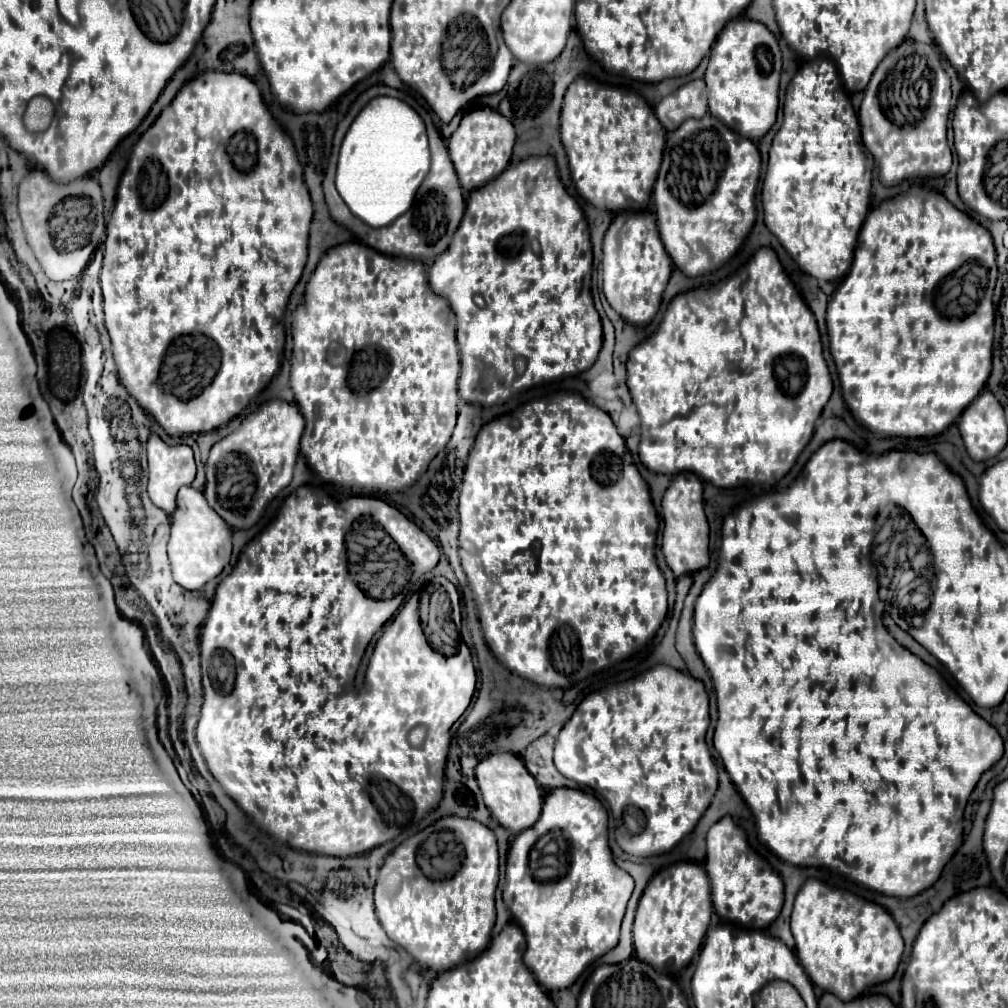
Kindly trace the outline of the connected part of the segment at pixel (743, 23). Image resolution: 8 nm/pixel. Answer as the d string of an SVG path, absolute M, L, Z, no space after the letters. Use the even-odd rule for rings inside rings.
M749 18L731 20L709 54L709 66L703 76L709 92L709 114L735 128L741 136L759 142L775 124L779 110L781 50L777 38L761 22Z

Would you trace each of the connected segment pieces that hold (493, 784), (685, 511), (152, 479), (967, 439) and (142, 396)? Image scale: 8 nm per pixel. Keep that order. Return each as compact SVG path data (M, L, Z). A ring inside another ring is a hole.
M509 752L491 754L479 762L479 766L475 768L475 776L477 776L483 800L489 808L491 816L503 828L507 828L511 834L519 834L521 830L531 828L539 820L541 806L543 806L543 792L537 786L535 778L527 772L521 758L517 758Z
M693 472L677 474L663 496L661 514L665 520L661 550L673 574L681 576L705 568L709 564L709 524L703 512L703 484L699 476L695 476Z
M151 434L147 442L149 456L149 498L167 512L175 512L175 498L181 486L195 478L195 460L189 446L167 446L159 436Z
M983 390L959 418L959 432L969 456L975 462L995 458L1007 444L1007 424L1001 404L989 390Z
M203 72L201 76L189 80L177 92L173 102L159 114L155 124L139 138L139 142L135 144L131 152L127 170L123 174L123 190L119 182L117 204L107 224L105 258L103 258L103 270L101 270L102 292L99 290L101 256L97 256L83 272L81 292L77 298L79 304L77 304L77 314L75 314L79 344L85 350L85 346L91 346L89 342L97 342L101 328L107 332L107 336L111 336L109 342L113 344L113 358L119 370L119 382L139 402L139 406L157 420L157 424L169 436L211 432L227 424L251 402L255 394L259 394L271 382L271 378L279 370L279 360L281 360L283 344L285 344L285 328L281 320L283 320L289 296L293 288L297 286L303 274L305 262L307 262L307 238L309 238L311 218L313 218L313 206L311 206L307 186L303 182L303 168L297 158L293 140L283 132L283 128L269 114L267 106L261 100L259 88L247 76L237 74L237 72L231 72L231 74Z

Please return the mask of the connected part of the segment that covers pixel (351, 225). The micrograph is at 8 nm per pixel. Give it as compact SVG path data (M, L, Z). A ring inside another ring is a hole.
M423 112L423 122L427 126L427 134L429 134L429 146L431 146L431 170L429 174L425 176L421 188L417 190L417 198L415 198L415 204L411 206L409 212L405 212L403 216L399 216L393 224L389 226L383 226L383 228L371 228L367 226L363 220L359 220L357 216L351 214L351 210L347 208L347 204L341 200L339 192L335 190L335 164L337 164L337 146L341 144L341 138L343 134L341 132L341 126L337 126L337 134L335 134L335 148L333 148L333 154L331 154L331 160L329 160L329 168L327 168L327 174L325 174L325 180L323 180L323 192L325 192L325 200L327 200L327 206L329 206L329 212L331 212L331 218L349 228L363 244L375 248L377 252L383 252L383 254L389 254L389 256L403 256L403 258L435 258L439 254L443 254L463 218L463 210L465 210L465 200L463 200L463 192L461 192L461 186L457 182L457 174L455 174L455 168L453 168L453 162L449 158L449 152L447 152L447 146L445 146L445 140L441 138L441 134L437 132L437 128L433 126L431 122L431 116L427 116L427 112Z

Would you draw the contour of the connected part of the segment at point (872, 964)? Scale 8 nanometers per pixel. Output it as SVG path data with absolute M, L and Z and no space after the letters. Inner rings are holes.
M815 878L807 880L795 898L791 932L796 956L811 982L842 1001L853 1000L871 986L891 980L903 954L899 928L883 906L865 902Z

